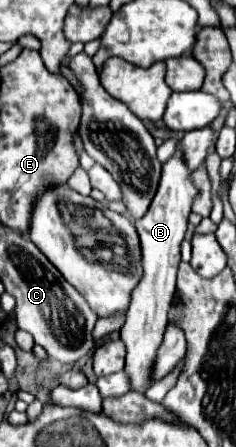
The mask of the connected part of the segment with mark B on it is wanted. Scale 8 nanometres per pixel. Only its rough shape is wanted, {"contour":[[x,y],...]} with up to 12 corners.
{"contour":[[182,143],[136,231],[144,275],[120,339],[132,391],[150,369],[176,291],[198,189]]}

